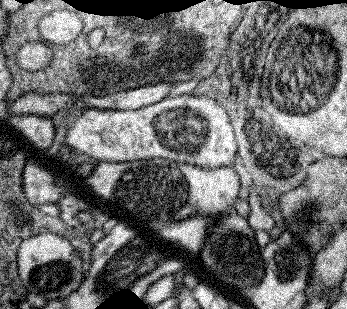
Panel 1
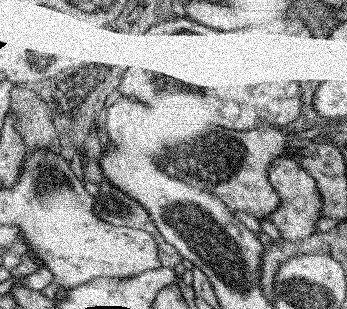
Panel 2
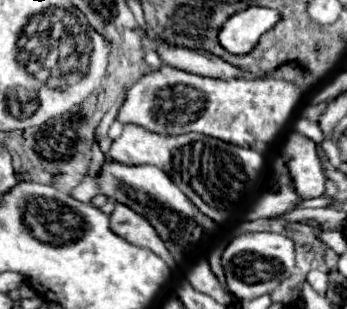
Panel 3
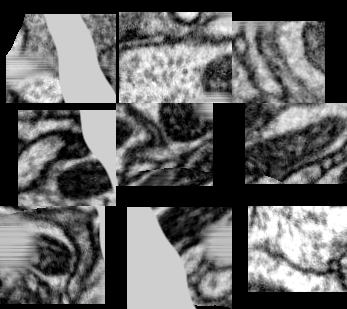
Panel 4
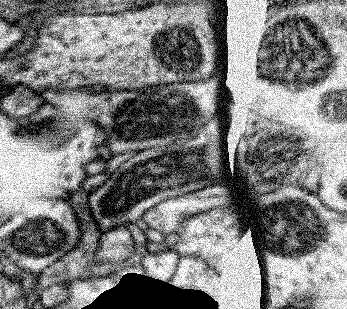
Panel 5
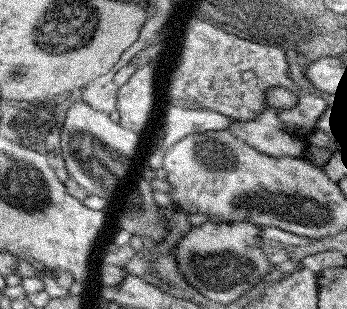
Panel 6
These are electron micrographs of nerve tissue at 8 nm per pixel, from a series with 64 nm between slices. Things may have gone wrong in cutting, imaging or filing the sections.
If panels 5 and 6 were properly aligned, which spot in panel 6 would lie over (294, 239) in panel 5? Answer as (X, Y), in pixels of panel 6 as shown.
(18, 196)

